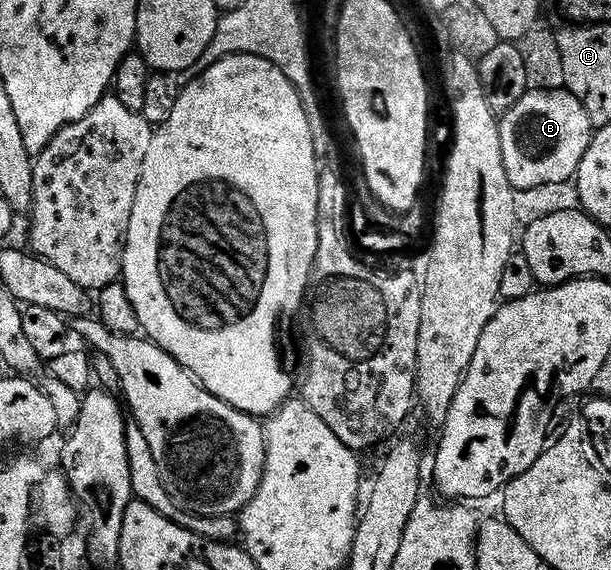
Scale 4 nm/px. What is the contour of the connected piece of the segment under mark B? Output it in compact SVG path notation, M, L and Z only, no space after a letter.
M531 89L499 119L501 157L505 173L516 192L535 191L554 183L567 183L579 174L579 166L591 144L593 128L583 102L566 89Z

